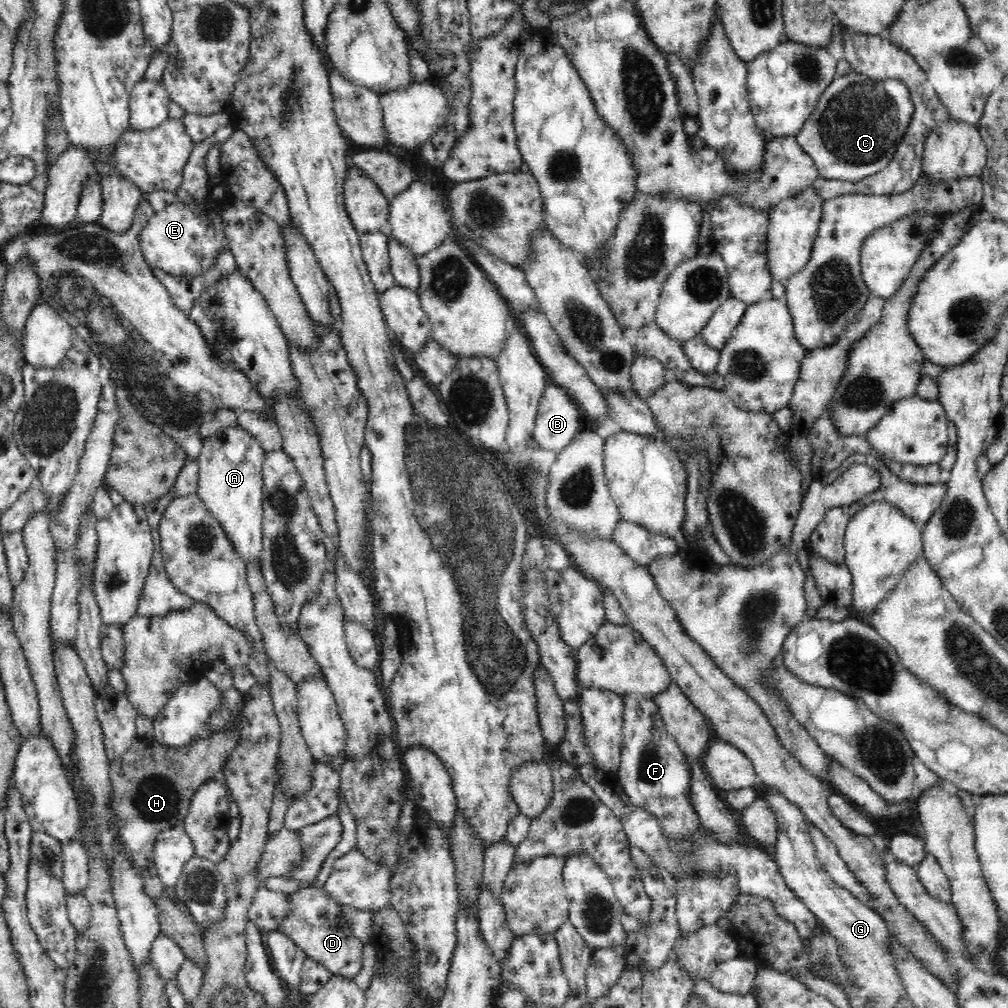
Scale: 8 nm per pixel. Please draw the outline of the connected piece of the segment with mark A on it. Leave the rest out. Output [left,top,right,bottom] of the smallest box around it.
[197,424,266,564]

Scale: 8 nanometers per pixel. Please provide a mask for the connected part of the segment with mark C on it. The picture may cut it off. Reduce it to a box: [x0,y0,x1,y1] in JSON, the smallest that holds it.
[796,72,913,182]

